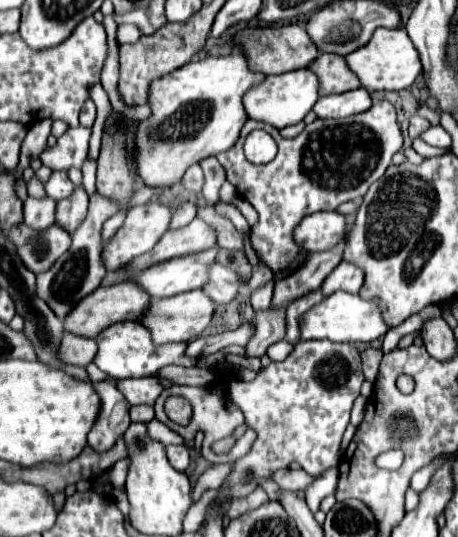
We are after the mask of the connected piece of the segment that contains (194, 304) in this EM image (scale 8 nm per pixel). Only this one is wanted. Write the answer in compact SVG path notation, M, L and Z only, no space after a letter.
M192 290L172 298L158 298L158 300L152 298L150 310L146 312L148 314L146 318L142 318L142 324L152 330L154 342L190 342L208 328L216 312L216 304L202 290Z

